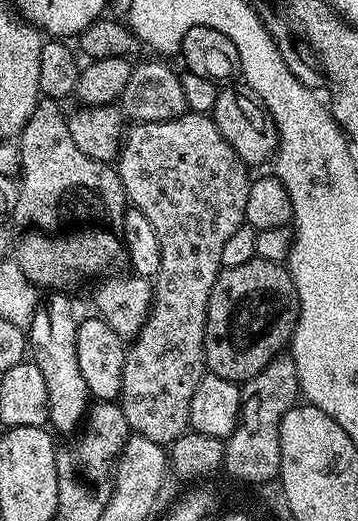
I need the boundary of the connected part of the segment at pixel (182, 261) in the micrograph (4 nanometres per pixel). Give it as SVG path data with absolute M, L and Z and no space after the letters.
M185 113L170 121L136 123L129 126L124 136L124 141L120 144L120 154L116 156L114 166L120 175L124 192L128 194L129 204L135 210L141 211L150 221L160 246L160 264L158 265L158 273L154 276L154 286L152 288L152 310L148 312L148 320L144 322L135 339L127 344L124 353L124 368L122 369L122 389L120 390L118 402L126 413L129 428L135 434L161 445L171 445L179 435L185 434L189 430L190 401L194 397L194 389L198 389L198 381L206 373L204 334L206 333L206 321L208 320L210 289L214 289L214 281L222 270L220 262L222 261L222 249L226 246L226 240L234 234L234 229L238 229L244 223L246 193L250 182L249 168L238 157L235 149L226 141L226 137L222 137L222 133L218 133L218 125L212 120L211 114L208 113Z

